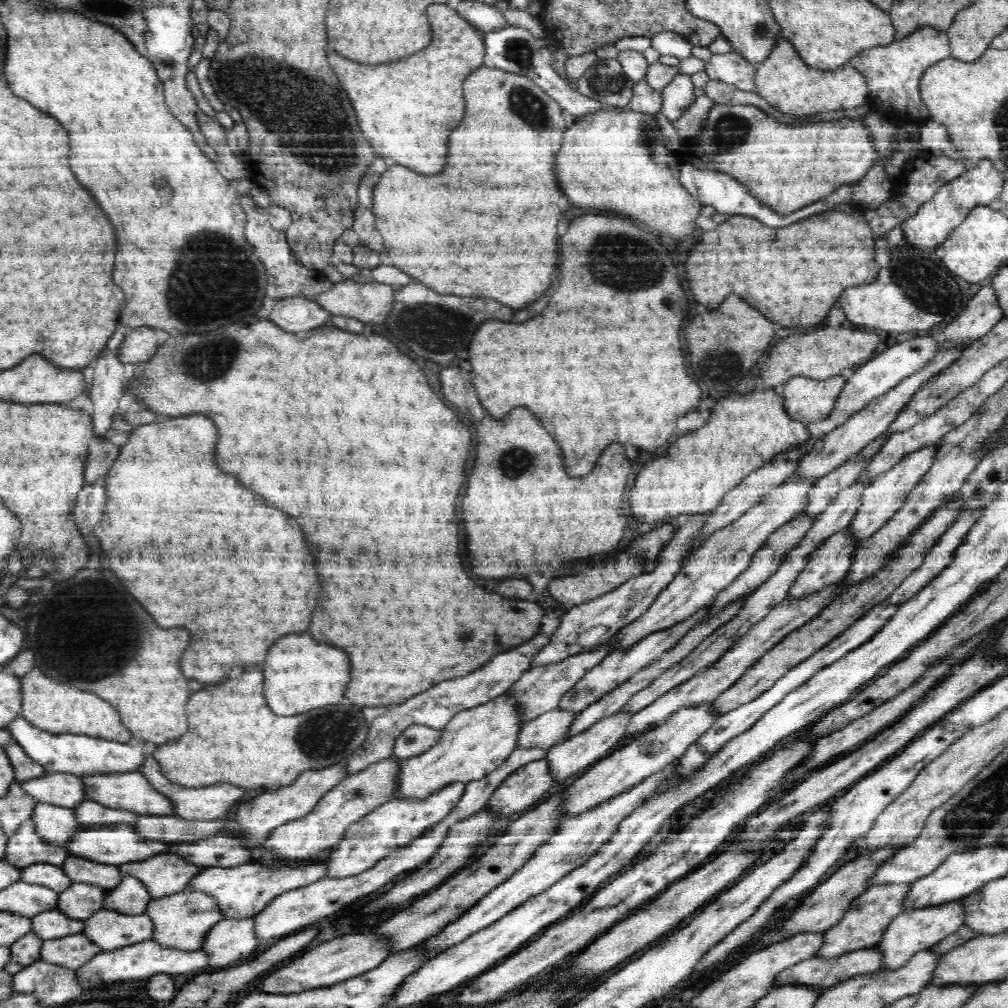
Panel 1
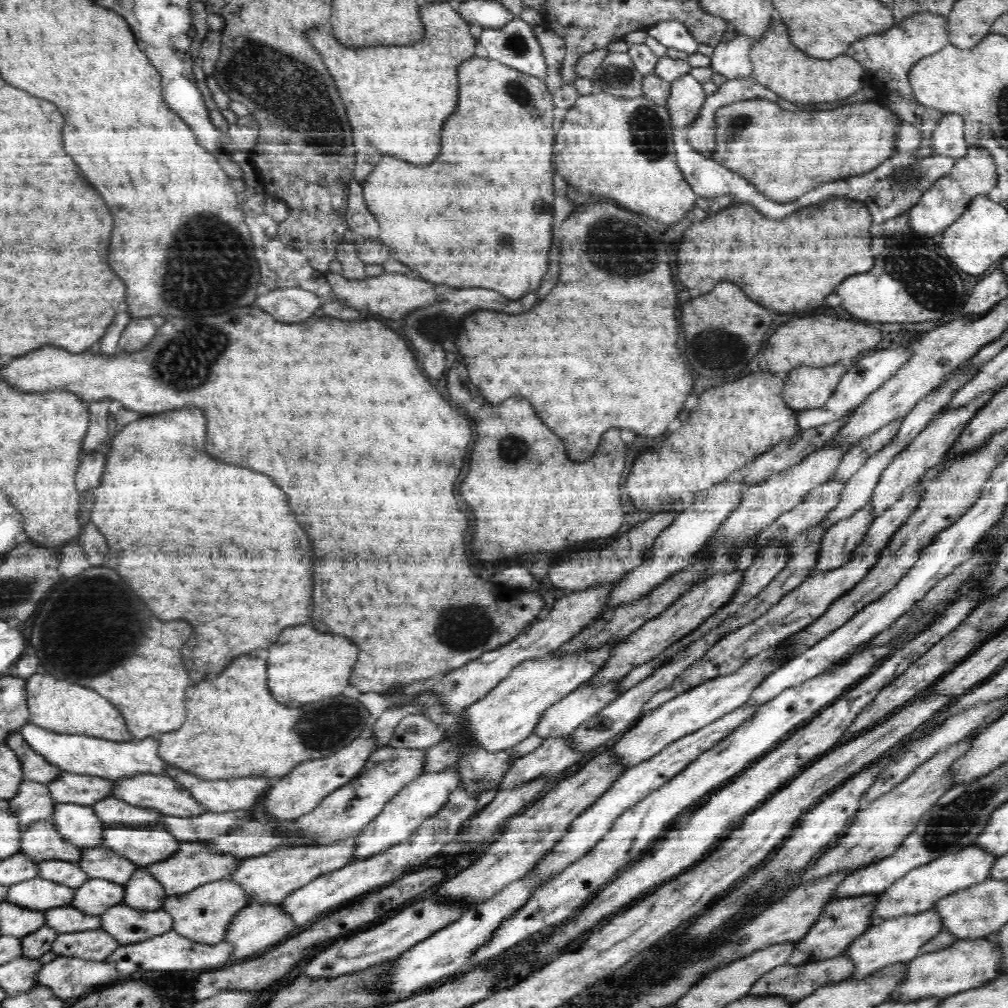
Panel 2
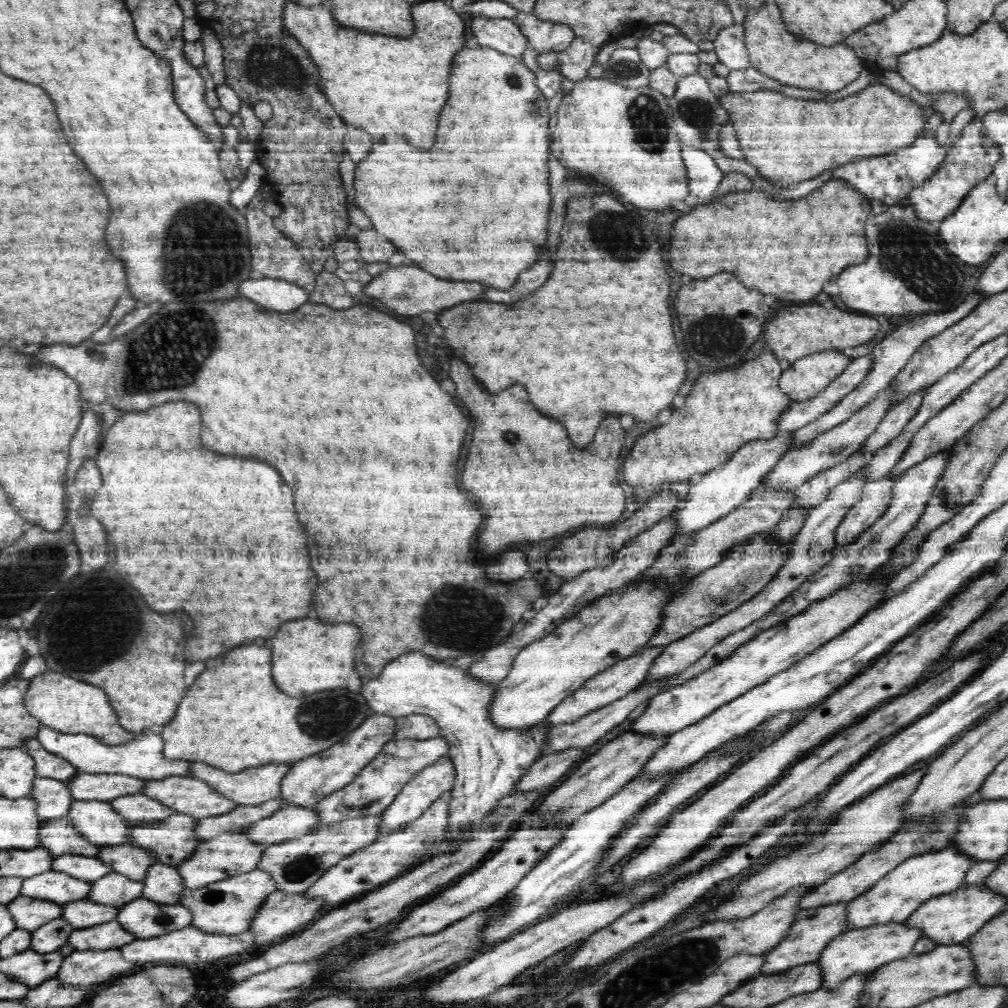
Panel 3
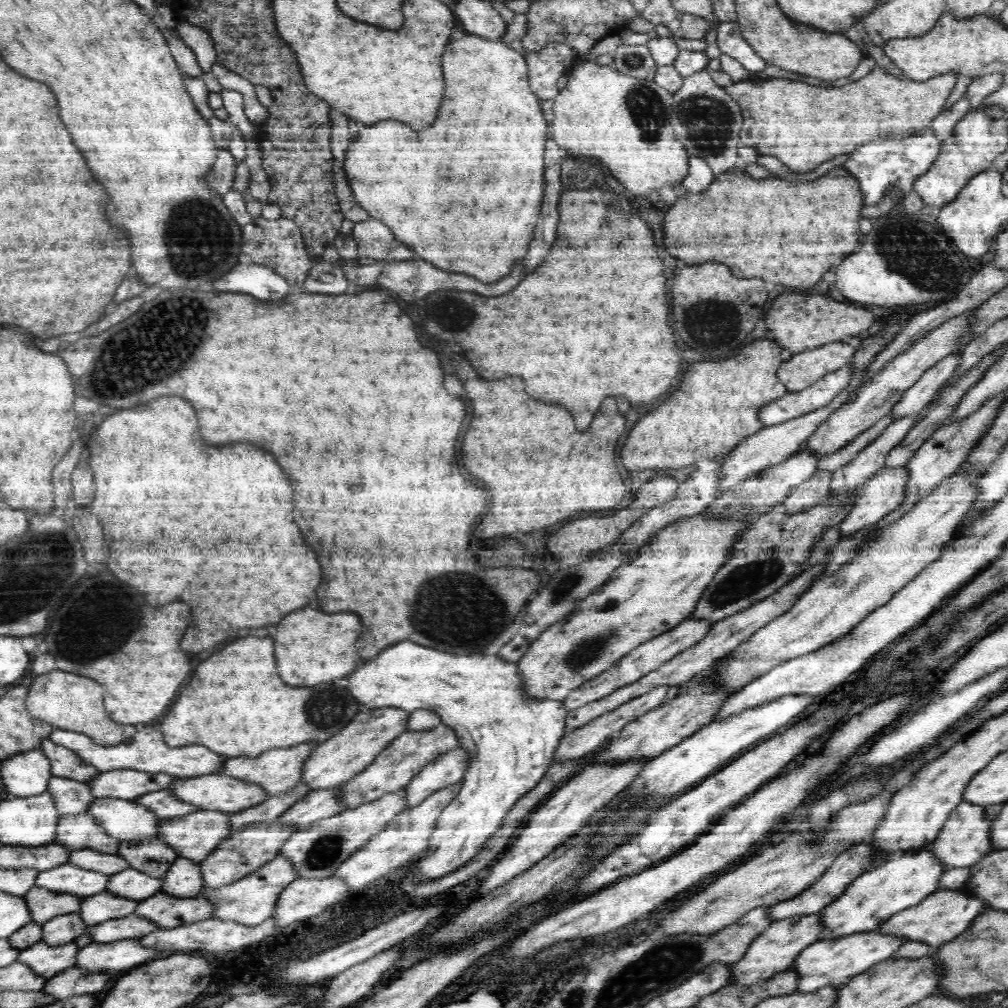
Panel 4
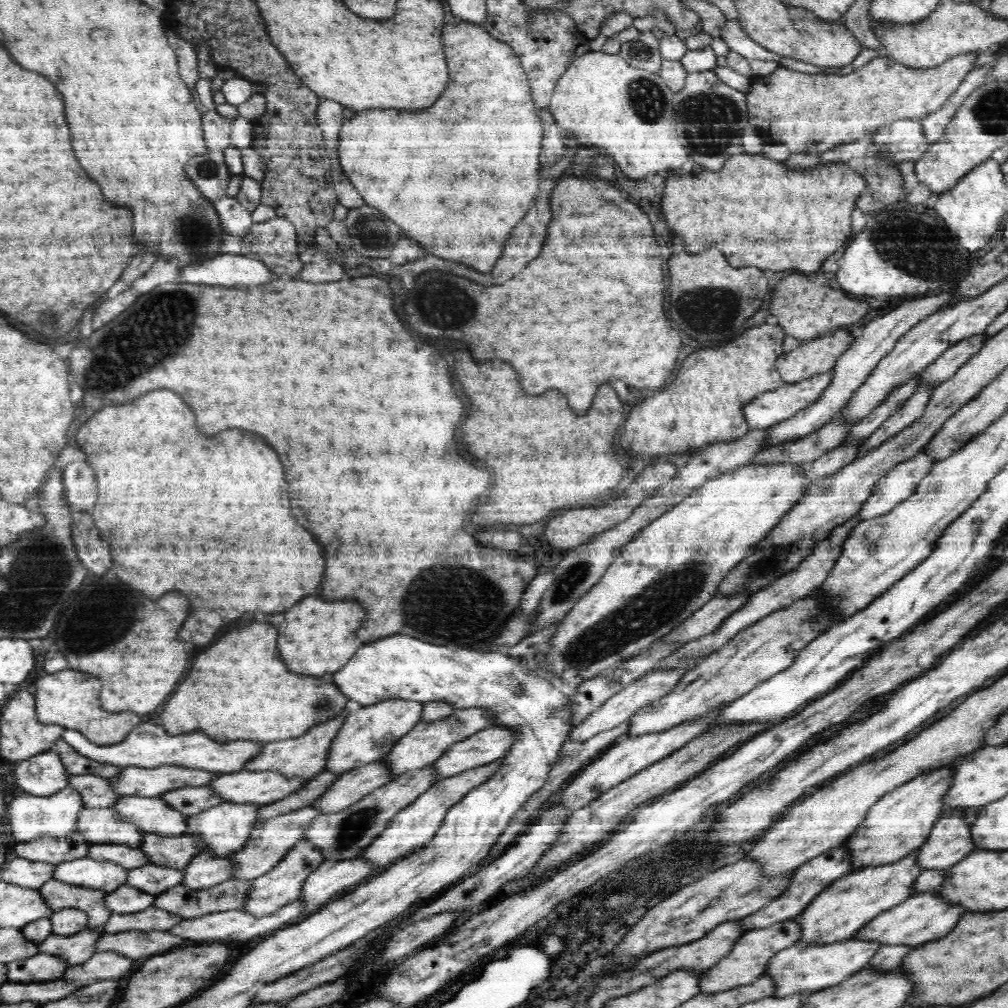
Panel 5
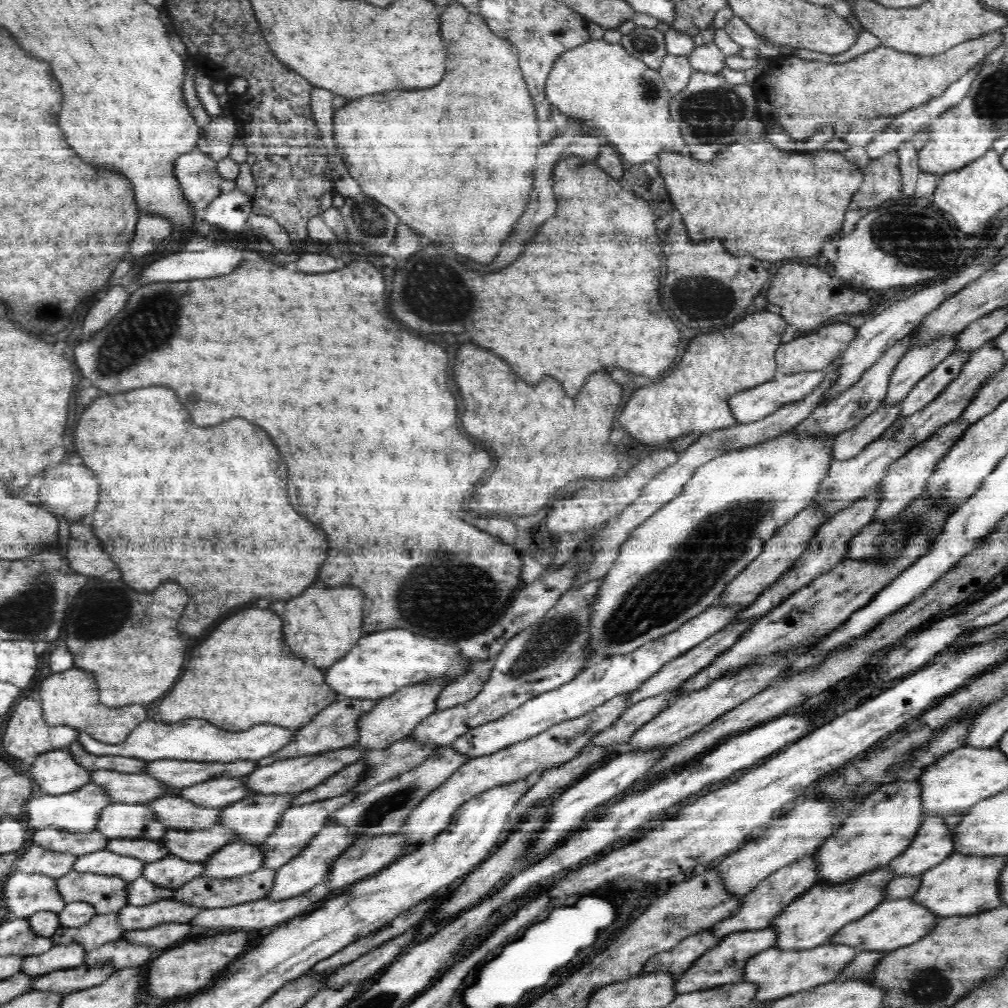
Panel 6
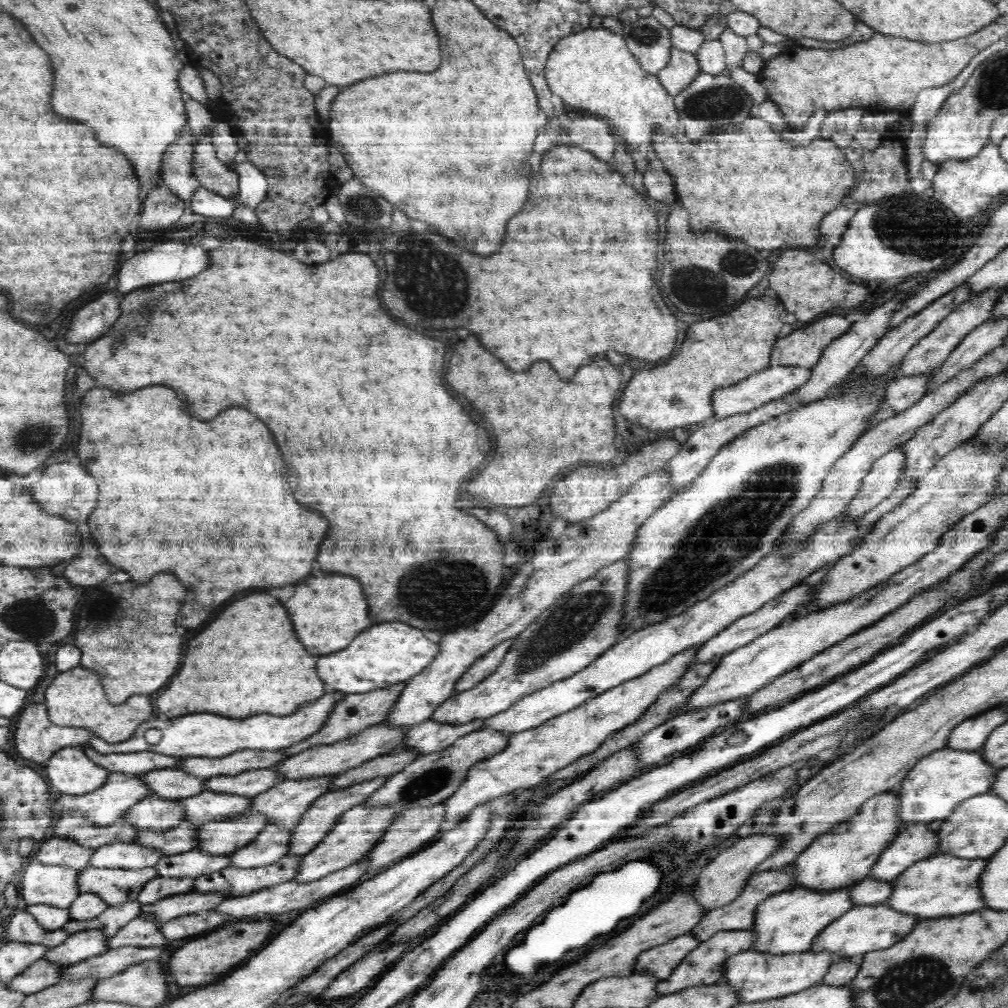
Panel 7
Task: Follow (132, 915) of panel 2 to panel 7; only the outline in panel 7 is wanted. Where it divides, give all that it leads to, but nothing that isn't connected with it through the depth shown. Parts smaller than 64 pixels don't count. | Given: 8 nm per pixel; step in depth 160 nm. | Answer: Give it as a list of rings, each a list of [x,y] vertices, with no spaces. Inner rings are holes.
[[[304,855],[283,856],[274,864],[258,868],[232,868],[228,866],[218,872],[197,877],[191,892],[223,892],[225,896],[246,896],[250,892],[266,889],[292,881],[301,870]]]

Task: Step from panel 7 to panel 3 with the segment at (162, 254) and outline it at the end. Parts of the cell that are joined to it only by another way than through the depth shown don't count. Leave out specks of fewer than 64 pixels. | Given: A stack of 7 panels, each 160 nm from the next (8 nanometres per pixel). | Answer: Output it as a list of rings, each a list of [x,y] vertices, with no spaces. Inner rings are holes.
[[[278,278],[244,280],[240,282],[240,292],[276,312],[292,312],[306,304],[309,296],[301,287]]]

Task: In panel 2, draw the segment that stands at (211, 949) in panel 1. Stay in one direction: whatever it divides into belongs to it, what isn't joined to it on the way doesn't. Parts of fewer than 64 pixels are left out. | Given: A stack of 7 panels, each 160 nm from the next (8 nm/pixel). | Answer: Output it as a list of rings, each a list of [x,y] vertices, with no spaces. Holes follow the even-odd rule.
[[[256,904],[244,907],[229,924],[224,942],[233,944],[232,958],[244,958],[286,938],[294,930],[293,917],[281,904]]]

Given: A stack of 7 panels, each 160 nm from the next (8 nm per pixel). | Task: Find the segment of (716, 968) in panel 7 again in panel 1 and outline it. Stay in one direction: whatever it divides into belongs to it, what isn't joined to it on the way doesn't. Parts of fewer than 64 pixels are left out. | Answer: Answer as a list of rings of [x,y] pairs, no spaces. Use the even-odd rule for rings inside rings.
[[[908,883],[871,886],[866,892],[855,897],[850,902],[850,908],[843,913],[842,920],[822,932],[822,948],[818,948],[815,956],[829,959],[860,949],[874,948],[882,940],[882,934],[886,932],[888,924],[903,912],[902,900],[909,888]]]

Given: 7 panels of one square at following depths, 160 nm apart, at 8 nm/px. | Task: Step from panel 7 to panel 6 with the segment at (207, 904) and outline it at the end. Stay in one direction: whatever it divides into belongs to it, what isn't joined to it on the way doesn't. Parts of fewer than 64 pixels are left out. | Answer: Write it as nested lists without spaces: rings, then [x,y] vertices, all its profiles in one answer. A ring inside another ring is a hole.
[[[164,899],[146,906],[126,905],[119,910],[118,924],[124,930],[146,930],[170,922],[189,922],[204,908]]]

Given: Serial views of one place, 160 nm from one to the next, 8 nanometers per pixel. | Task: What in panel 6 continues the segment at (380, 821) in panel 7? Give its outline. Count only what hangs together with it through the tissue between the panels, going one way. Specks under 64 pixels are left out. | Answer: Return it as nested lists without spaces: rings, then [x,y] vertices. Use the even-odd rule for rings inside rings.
[[[330,818],[330,822],[326,823],[316,836],[313,836],[313,839],[298,856],[277,869],[274,888],[270,889],[267,894],[269,900],[286,900],[286,898],[305,894],[326,881],[326,877],[336,864],[336,860],[356,842],[356,836],[353,836],[353,832],[349,832],[349,828],[346,828],[344,824],[337,823]]]

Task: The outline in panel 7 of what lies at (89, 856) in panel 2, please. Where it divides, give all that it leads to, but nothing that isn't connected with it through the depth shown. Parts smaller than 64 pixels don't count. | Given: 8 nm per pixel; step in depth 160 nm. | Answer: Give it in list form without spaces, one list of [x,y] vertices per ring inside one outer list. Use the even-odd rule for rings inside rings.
[[[252,812],[202,823],[196,829],[197,848],[214,856],[231,855],[245,847],[266,825],[264,815]]]

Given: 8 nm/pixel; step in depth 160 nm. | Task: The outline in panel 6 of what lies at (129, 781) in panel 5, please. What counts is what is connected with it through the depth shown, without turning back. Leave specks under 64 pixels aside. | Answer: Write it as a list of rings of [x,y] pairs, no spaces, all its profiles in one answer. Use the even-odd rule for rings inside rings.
[[[163,759],[148,762],[143,773],[148,773],[169,788],[186,788],[221,777],[244,778],[258,768],[252,760],[230,763],[197,762],[190,760]]]

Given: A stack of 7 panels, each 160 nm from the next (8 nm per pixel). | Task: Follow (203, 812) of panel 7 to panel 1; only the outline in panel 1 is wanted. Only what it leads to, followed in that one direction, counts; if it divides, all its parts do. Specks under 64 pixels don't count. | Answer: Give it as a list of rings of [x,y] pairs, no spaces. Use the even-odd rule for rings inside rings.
[[[44,802],[37,804],[31,820],[42,840],[58,845],[65,844],[84,828],[77,823],[74,810]]]

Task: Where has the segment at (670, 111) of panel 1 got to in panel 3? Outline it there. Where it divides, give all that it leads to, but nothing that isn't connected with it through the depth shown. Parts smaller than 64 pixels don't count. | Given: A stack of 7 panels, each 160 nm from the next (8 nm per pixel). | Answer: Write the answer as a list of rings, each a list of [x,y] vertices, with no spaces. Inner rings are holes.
[[[698,72],[681,77],[675,93],[668,99],[674,119],[673,127],[678,137],[680,137],[682,144],[702,149],[704,152],[710,154],[714,158],[714,161],[718,163],[718,167],[722,169],[723,173],[738,172],[738,174],[748,176],[753,181],[753,186],[756,186],[760,192],[766,192],[768,196],[774,196],[774,200],[796,200],[796,198],[802,198],[802,196],[814,192],[814,188],[820,188],[822,184],[826,184],[826,181],[832,178],[833,170],[830,170],[830,172],[820,174],[818,178],[804,180],[804,182],[796,184],[794,188],[790,188],[790,190],[780,190],[774,184],[770,184],[766,178],[760,178],[758,169],[754,165],[748,164],[744,160],[728,158],[724,155],[717,148],[717,142],[719,132],[730,129],[729,114],[725,108],[720,106],[719,99],[714,97],[712,91],[710,91],[706,78],[699,75]]]

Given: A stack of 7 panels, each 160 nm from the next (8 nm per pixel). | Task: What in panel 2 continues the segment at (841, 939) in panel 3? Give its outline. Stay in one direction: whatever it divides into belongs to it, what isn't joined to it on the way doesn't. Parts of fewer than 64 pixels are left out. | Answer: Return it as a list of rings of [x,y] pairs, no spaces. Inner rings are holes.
[[[934,908],[912,915],[875,922],[846,948],[844,954],[846,954],[846,958],[850,958],[851,962],[850,978],[862,980],[868,974],[876,972],[878,968],[912,960],[919,954],[922,946],[938,936],[942,930],[942,919],[938,918],[938,911]]]

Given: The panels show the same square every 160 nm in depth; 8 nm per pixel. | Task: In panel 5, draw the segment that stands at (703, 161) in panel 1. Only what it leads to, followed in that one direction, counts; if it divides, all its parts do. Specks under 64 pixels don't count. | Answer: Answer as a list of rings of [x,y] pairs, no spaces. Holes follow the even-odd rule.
[[[966,52],[934,68],[910,68],[892,61],[888,56],[878,56],[866,66],[847,75],[807,74],[797,69],[776,68],[767,76],[751,76],[749,91],[745,93],[749,124],[766,142],[780,142],[792,154],[823,154],[838,144],[846,144],[876,132],[878,127],[897,120],[920,121],[936,112],[956,92],[964,77],[974,69],[977,52]]]

